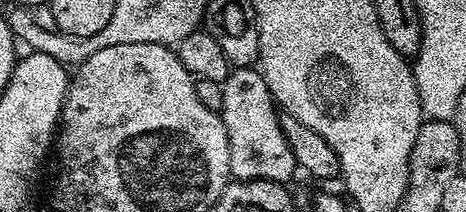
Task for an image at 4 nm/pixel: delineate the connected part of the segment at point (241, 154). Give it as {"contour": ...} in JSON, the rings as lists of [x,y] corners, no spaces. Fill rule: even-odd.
{"contour":[[[254,67],[231,68],[228,79],[222,82],[224,103],[220,114],[230,148],[230,171],[239,181],[281,181],[289,182],[289,177],[296,173],[292,147],[288,147],[288,139],[284,137],[280,110],[274,104],[274,97],[270,94],[268,83],[261,72]]]}

